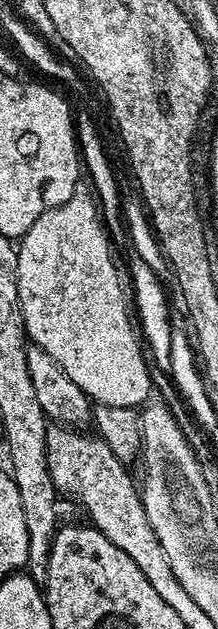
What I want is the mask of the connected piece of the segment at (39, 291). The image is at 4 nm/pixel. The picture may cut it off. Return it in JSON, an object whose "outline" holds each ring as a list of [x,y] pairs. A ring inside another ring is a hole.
{"outline":[[[79,184],[64,204],[44,212],[44,216],[40,216],[17,243],[20,308],[24,312],[26,337],[33,345],[44,348],[44,352],[72,376],[72,381],[85,392],[91,403],[138,408],[151,397],[150,370],[146,367],[142,346],[134,335],[135,323],[130,323],[131,311],[130,314],[126,311],[128,294],[122,291],[122,282],[114,267],[111,237],[103,223],[99,203],[91,187],[87,186]]]}

